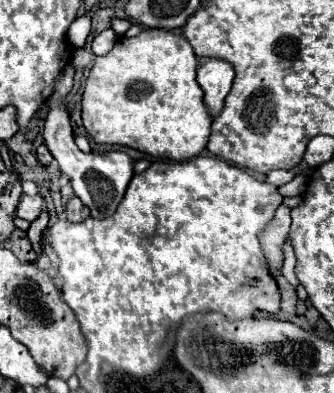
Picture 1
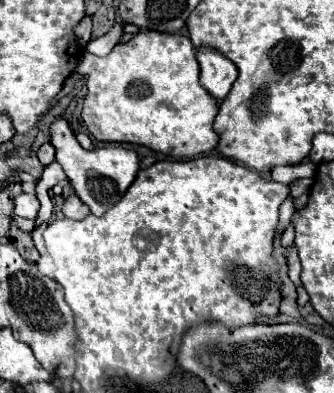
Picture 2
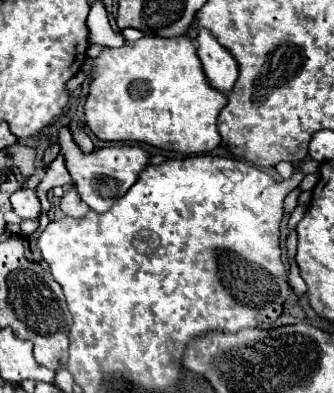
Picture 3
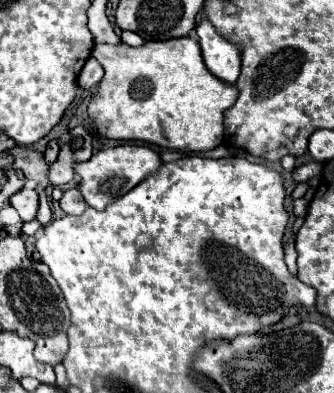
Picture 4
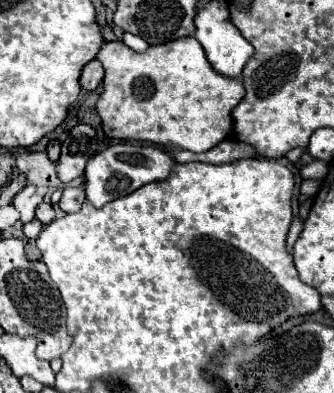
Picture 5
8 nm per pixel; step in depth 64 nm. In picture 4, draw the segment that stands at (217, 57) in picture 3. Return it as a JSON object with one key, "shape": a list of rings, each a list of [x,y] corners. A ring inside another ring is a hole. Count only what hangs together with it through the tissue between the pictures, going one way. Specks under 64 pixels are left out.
{"shape":[[[202,18],[202,22],[198,24],[196,36],[204,64],[210,70],[210,74],[226,84],[236,84],[242,66],[240,48],[222,38],[206,18]]]}

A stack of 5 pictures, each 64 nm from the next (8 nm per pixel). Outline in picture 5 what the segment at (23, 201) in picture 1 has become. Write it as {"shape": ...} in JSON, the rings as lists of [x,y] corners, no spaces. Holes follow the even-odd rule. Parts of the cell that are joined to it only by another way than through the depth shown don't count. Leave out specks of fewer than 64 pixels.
{"shape":[[[26,186],[26,188],[20,190],[20,192],[14,196],[14,200],[12,200],[12,204],[14,204],[14,208],[20,212],[20,220],[22,220],[24,224],[34,218],[34,210],[36,210],[36,206],[38,206],[40,202],[42,202],[42,196],[40,196],[40,192],[38,192],[36,186]]]}

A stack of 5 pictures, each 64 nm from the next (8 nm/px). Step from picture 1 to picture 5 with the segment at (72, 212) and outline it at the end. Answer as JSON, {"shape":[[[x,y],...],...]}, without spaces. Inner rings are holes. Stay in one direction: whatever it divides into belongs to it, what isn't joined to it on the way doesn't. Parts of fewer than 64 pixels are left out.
{"shape":[[[66,188],[62,198],[60,198],[60,208],[64,212],[78,212],[82,208],[82,204],[86,202],[86,196],[84,196],[84,190],[82,188]]]}

